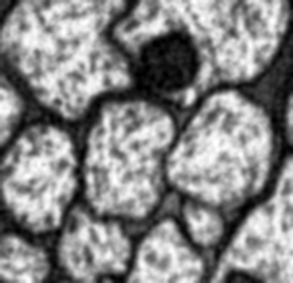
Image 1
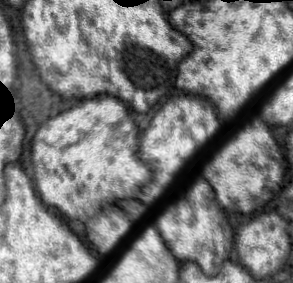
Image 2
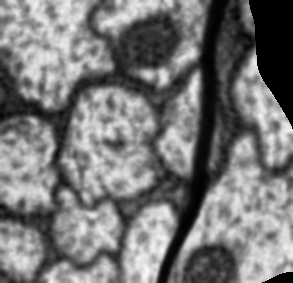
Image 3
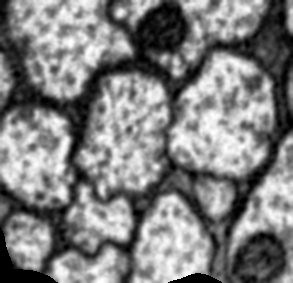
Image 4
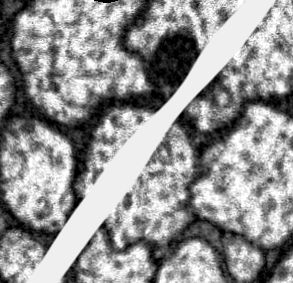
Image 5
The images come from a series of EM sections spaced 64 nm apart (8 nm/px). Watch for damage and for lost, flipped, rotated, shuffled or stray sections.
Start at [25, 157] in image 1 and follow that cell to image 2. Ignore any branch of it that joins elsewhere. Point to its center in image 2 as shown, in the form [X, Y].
[238, 152]

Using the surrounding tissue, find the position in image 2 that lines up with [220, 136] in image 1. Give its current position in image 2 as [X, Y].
[88, 146]

